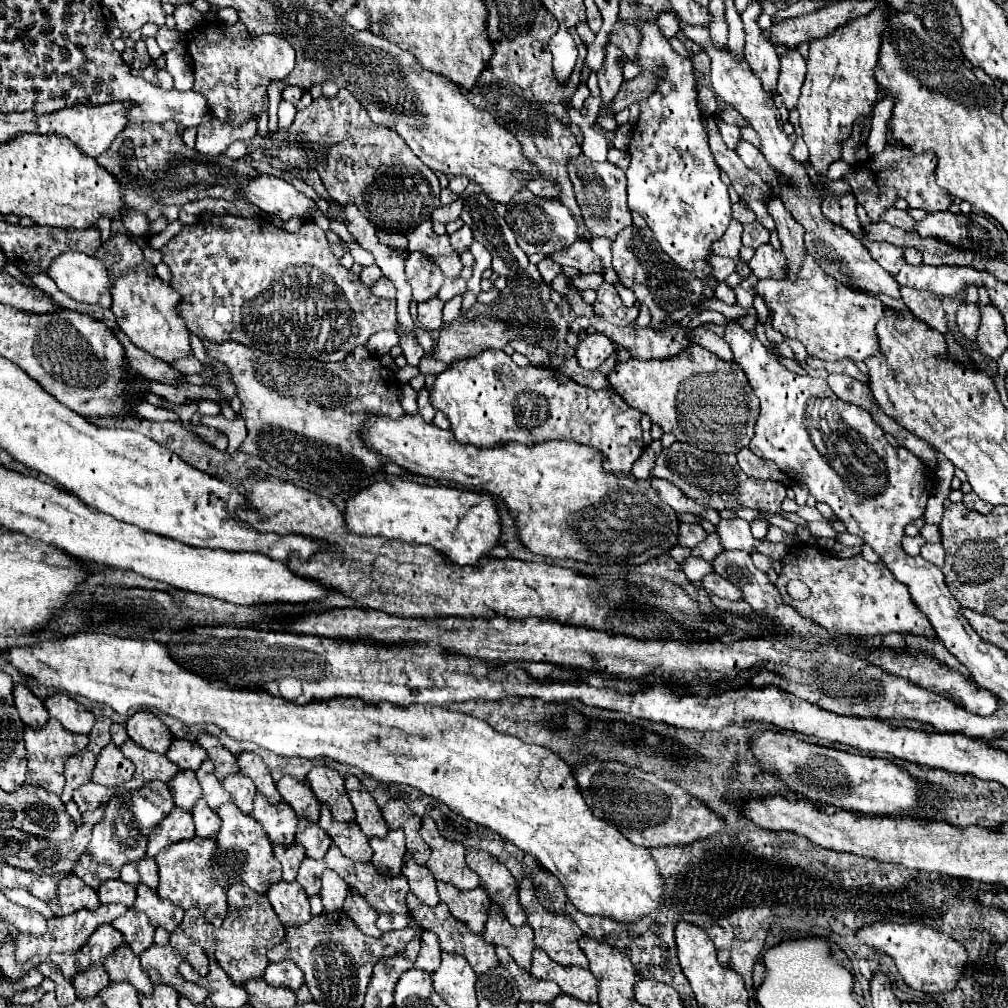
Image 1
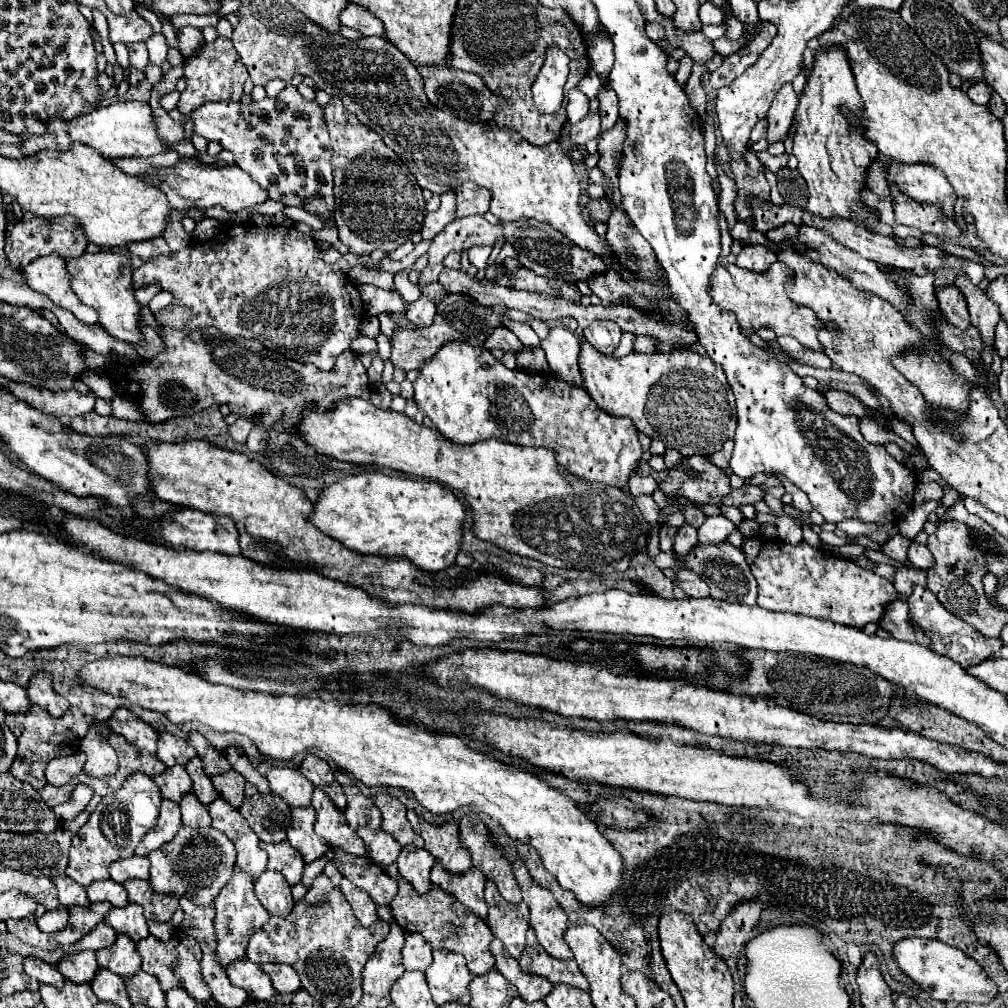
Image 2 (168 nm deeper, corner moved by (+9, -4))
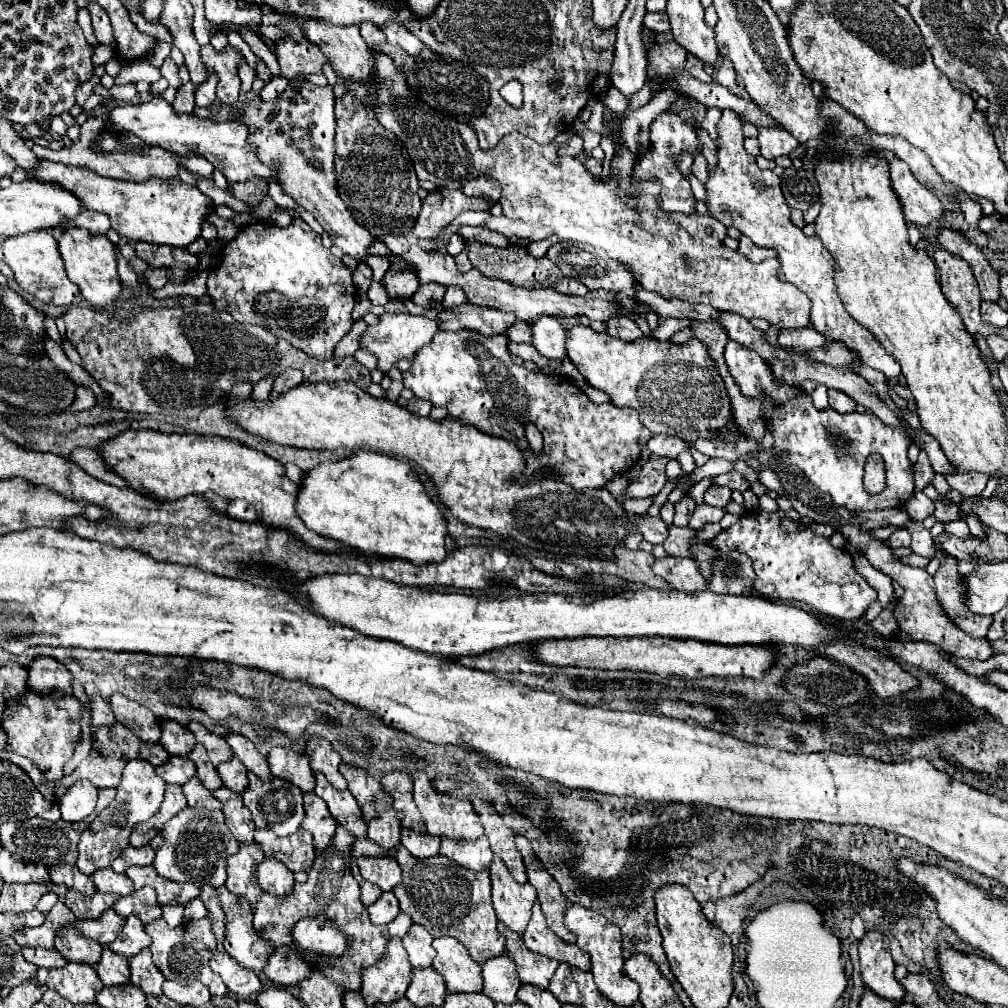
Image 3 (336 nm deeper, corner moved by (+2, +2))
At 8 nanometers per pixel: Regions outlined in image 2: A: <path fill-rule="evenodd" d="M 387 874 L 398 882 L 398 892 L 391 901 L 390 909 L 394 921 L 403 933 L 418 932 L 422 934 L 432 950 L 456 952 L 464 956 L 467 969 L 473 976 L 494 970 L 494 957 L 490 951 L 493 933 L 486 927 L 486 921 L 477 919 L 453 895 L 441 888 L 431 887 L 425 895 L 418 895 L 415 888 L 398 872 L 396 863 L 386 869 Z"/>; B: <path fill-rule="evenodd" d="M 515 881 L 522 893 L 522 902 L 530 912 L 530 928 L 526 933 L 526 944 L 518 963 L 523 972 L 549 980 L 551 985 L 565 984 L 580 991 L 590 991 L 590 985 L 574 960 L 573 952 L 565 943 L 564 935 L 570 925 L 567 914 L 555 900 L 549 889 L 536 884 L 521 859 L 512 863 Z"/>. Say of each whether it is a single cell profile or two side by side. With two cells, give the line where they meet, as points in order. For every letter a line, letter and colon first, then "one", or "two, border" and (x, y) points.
A: one
B: two, border (531, 926), (536, 941), (552, 957), (573, 959)

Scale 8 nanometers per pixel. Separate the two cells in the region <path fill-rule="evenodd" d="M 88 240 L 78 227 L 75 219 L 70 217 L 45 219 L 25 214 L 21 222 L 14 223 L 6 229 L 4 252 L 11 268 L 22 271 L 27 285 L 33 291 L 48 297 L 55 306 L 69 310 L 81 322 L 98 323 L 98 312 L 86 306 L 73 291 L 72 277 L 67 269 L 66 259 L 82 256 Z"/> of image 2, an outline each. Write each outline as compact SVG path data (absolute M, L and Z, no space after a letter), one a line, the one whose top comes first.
M25 214L21 222L14 223L6 229L4 252L11 268L22 271L33 260L49 254L58 254L63 259L75 258L85 253L88 240L78 227L75 219L70 217L45 219Z
M49 254L33 260L22 270L27 285L33 291L48 297L55 306L69 310L81 322L98 323L98 312L86 306L73 291L72 277L67 269L66 259L58 254Z

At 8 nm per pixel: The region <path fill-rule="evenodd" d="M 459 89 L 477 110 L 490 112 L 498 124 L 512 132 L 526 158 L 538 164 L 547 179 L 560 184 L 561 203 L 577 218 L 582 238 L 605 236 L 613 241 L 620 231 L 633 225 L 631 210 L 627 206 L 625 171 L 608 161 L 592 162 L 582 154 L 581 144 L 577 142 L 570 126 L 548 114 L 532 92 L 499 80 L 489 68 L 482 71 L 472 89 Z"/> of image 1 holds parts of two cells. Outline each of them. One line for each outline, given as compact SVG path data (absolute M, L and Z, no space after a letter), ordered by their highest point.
M489 68L482 71L478 77L477 84L472 89L459 87L463 94L477 110L490 112L494 119L507 128L515 136L522 146L522 151L526 158L538 164L543 175L553 182L557 182L561 187L561 203L569 208L572 215L577 218L579 233L582 238L586 238L583 218L576 201L576 195L572 181L570 181L567 165L570 159L582 154L581 144L577 142L576 136L572 133L570 126L562 124L555 116L548 114L532 95L532 92L519 88L518 85L509 84L499 80L494 76Z
M584 154L570 159L567 170L588 238L605 236L612 241L619 232L633 225L627 206L627 177L624 170L611 162L595 162Z

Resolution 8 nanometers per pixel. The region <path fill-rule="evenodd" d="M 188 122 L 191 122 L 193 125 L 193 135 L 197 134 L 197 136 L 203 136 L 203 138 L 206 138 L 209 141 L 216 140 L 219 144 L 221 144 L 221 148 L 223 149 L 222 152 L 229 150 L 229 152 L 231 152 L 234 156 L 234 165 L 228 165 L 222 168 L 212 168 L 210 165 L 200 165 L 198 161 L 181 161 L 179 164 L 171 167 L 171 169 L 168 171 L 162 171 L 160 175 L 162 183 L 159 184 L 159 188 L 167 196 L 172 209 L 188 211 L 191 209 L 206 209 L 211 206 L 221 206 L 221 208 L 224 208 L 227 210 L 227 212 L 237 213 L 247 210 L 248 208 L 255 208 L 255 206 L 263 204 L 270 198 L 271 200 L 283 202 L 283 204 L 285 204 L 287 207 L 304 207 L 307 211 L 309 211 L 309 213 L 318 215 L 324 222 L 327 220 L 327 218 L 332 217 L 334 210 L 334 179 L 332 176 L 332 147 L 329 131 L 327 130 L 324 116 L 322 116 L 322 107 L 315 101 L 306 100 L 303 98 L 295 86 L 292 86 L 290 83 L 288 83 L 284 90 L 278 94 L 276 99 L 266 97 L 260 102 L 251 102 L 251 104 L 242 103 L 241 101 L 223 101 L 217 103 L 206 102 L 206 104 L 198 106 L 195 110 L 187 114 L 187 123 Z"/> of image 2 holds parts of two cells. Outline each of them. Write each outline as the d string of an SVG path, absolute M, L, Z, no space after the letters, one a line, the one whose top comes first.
M288 83L284 90L278 94L276 99L266 97L260 102L251 102L251 104L242 103L241 101L223 101L217 103L206 102L206 104L198 106L195 110L187 114L187 123L188 122L191 122L193 125L193 135L197 134L197 136L203 136L203 138L206 138L209 141L216 140L219 144L221 144L221 148L223 149L222 152L229 150L229 152L231 152L234 156L234 165L239 166L239 168L248 172L248 174L253 177L253 180L256 180L261 187L265 188L265 190L269 193L271 200L283 202L283 204L287 207L304 207L307 211L309 211L309 213L318 215L324 222L327 218L332 217L334 210L334 179L332 176L332 147L329 131L327 130L324 116L322 116L322 107L315 101L303 98L295 86Z
M181 161L168 171L162 171L160 179L162 183L159 188L167 196L172 209L179 211L221 206L227 212L237 213L255 208L270 198L265 188L236 165L212 168L210 165L200 165L198 161Z

